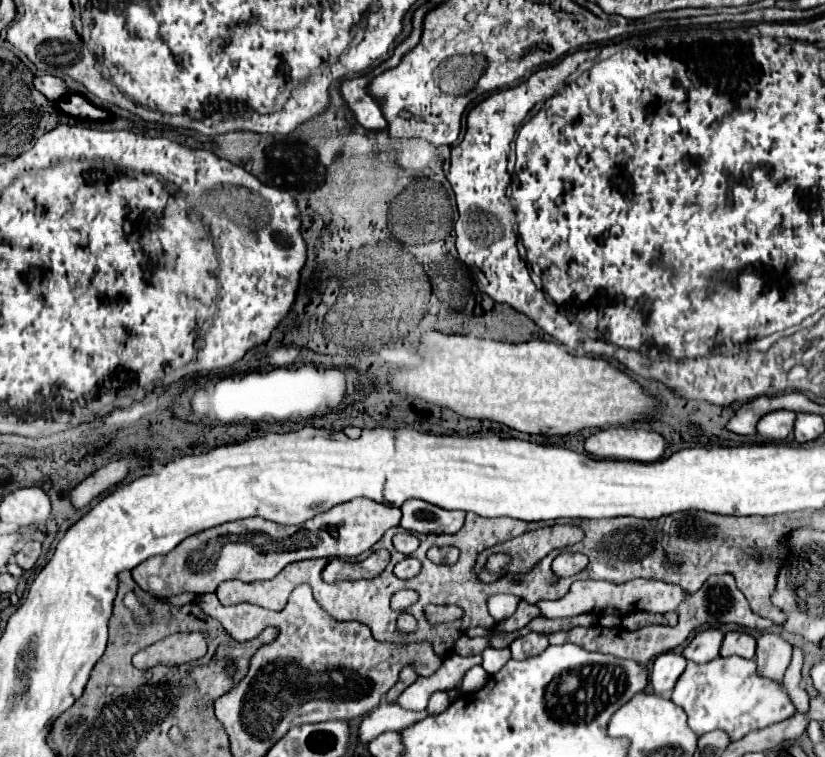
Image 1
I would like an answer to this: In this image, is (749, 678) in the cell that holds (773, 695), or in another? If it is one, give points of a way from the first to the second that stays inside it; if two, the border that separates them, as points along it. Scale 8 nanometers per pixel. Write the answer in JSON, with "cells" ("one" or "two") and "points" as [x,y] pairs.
{"cells":"one","points":[[758,691]]}

